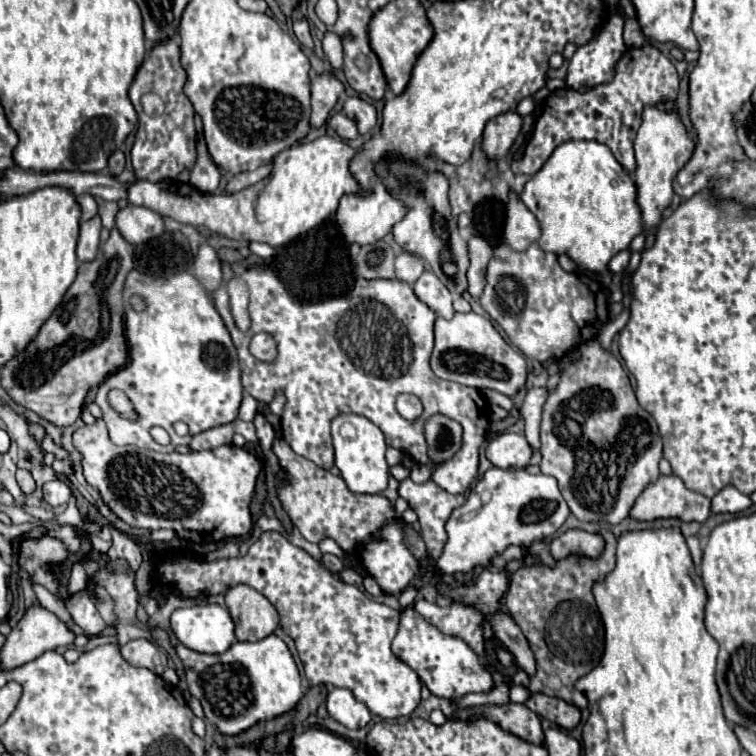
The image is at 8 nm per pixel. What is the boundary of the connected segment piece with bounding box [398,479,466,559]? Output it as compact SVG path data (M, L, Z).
M404 479L398 487L400 497L408 501L408 505L416 511L420 519L420 535L426 541L430 557L438 559L442 555L444 543L446 543L446 521L452 515L456 507L460 507L466 497L464 495L452 495L438 487L434 481L428 481L424 485L416 485L412 479Z

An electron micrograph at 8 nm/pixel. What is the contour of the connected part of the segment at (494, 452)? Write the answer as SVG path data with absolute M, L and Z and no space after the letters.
M502 433L488 443L486 457L500 469L524 469L530 463L532 447L524 435Z

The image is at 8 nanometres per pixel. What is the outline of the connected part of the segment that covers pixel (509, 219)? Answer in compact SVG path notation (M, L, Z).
M510 191L506 205L504 241L516 251L524 251L530 243L538 241L538 237L540 237L538 219L534 217L534 213L530 213L530 209L526 209L520 197L514 191Z

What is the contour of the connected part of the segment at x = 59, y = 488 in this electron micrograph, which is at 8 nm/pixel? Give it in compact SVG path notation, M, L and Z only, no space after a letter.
M50 481L50 483L46 483L42 487L42 491L44 491L44 501L48 505L52 505L52 507L58 507L58 505L68 503L68 499L72 495L70 487L64 481Z

